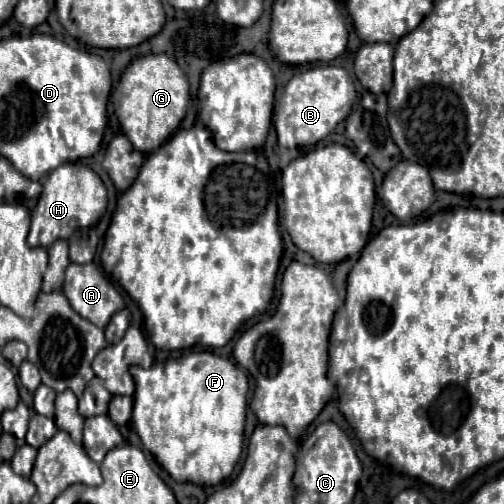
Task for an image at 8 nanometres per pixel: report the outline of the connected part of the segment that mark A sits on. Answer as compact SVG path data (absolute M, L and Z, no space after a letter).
M70 264L66 268L66 280L62 286L64 296L70 300L70 306L86 320L90 320L92 324L96 324L98 328L106 328L108 322L112 320L112 316L116 312L120 312L124 308L124 300L118 294L118 290L112 286L112 282L96 268L96 264Z

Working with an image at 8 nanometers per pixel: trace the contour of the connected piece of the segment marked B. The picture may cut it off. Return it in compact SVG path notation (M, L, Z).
M316 66L302 74L296 74L284 90L282 102L274 112L274 128L282 146L312 146L328 136L340 120L344 120L354 101L356 88L348 78L348 72L340 66Z

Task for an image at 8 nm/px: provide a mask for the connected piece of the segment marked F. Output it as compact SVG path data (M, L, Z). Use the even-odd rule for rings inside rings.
M190 352L180 358L168 358L164 362L156 362L148 370L130 366L130 374L136 382L132 424L144 448L156 456L156 462L168 470L172 480L218 486L224 478L228 478L242 454L246 398L250 388L248 376L234 362L212 352Z

